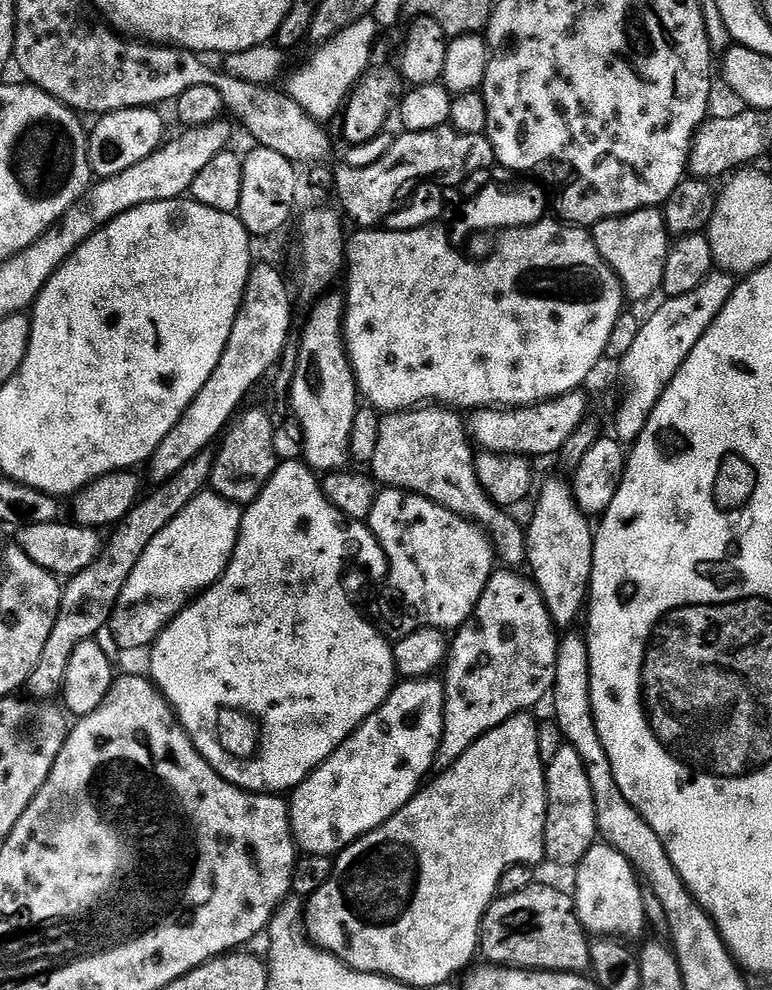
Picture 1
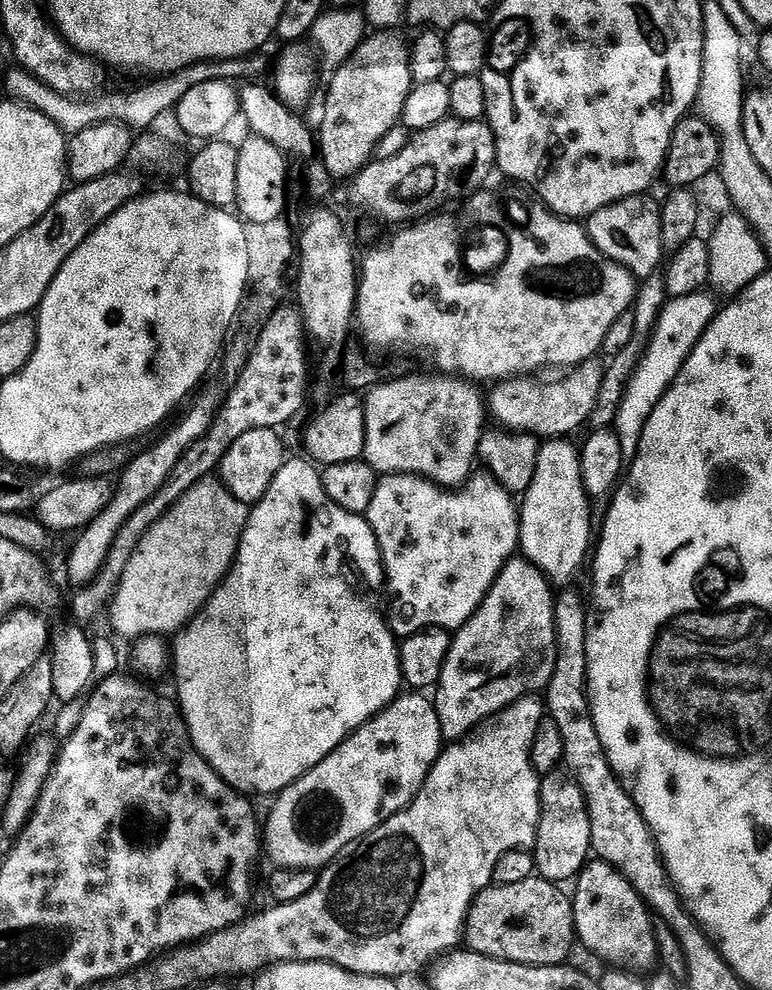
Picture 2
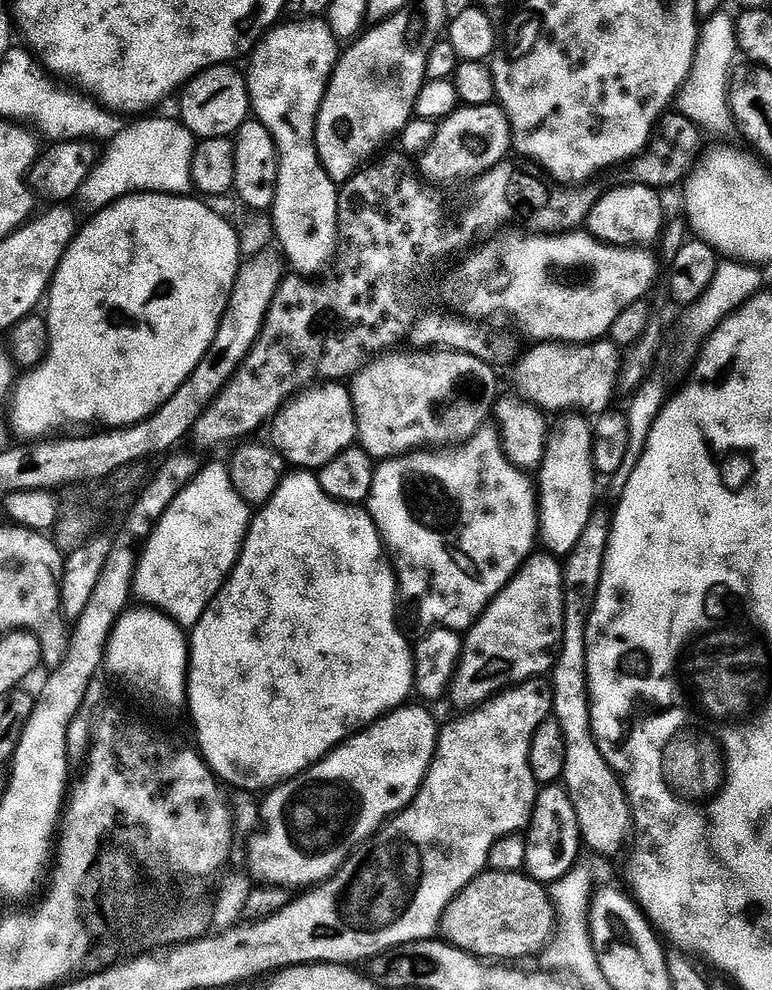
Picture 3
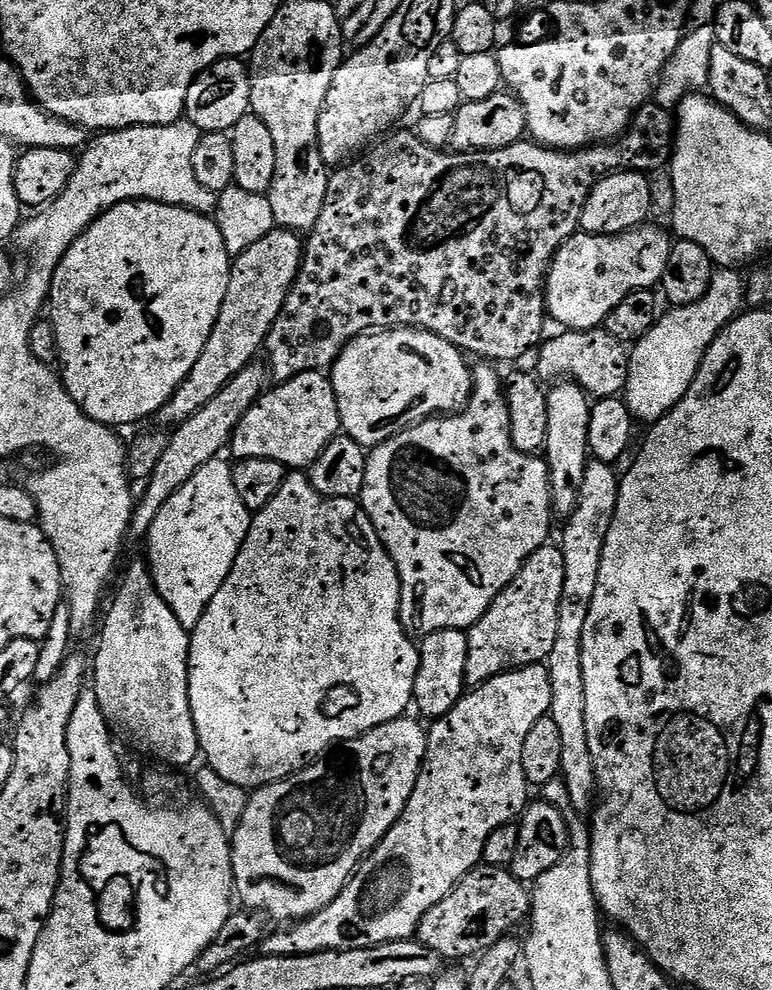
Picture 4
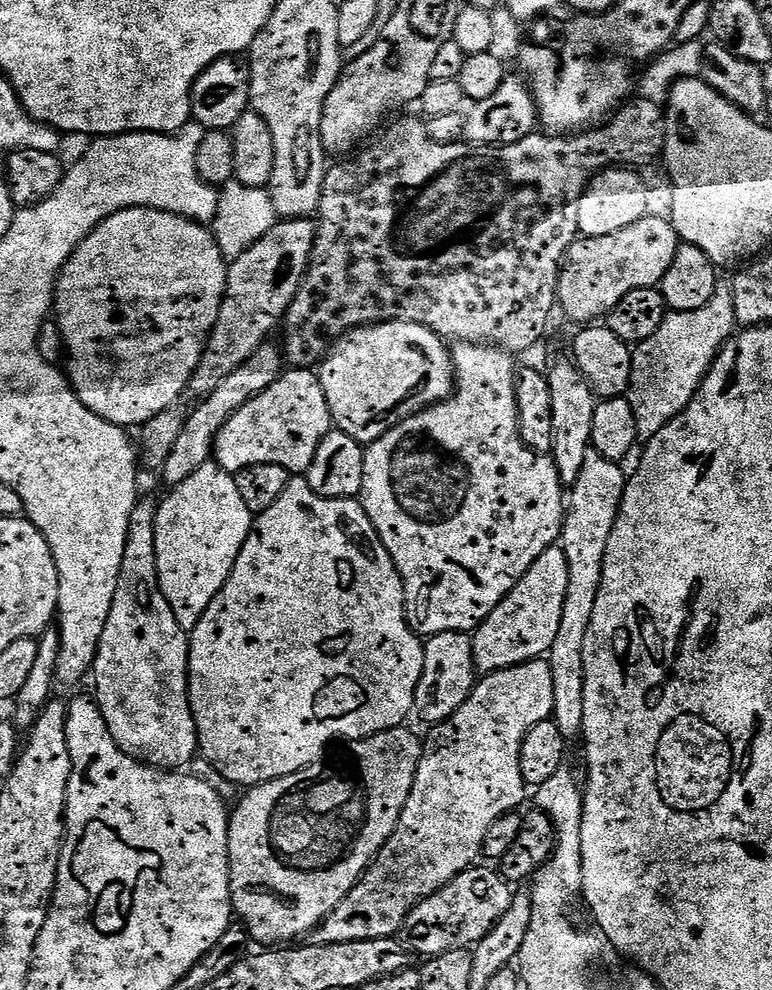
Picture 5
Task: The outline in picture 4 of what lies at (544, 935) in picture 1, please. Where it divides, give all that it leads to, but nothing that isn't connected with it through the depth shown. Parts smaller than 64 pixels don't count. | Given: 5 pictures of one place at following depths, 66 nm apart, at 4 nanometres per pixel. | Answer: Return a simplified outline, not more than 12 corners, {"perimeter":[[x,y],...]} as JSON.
{"perimeter":[[477,866],[418,929],[444,958],[487,952],[525,923],[532,894]]}

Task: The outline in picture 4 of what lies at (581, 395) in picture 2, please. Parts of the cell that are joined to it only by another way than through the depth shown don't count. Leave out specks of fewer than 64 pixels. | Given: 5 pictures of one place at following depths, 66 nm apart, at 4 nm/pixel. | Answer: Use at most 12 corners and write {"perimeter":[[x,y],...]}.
{"perimeter":[[603,327],[564,330],[540,348],[541,381],[611,400],[629,349]]}

